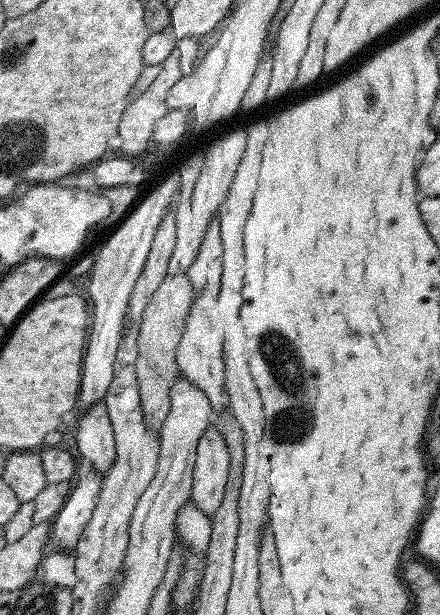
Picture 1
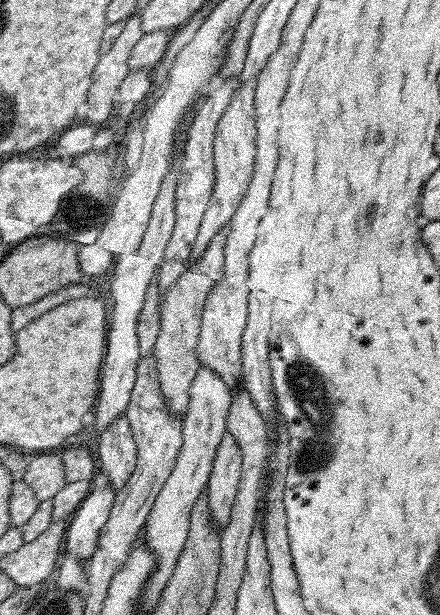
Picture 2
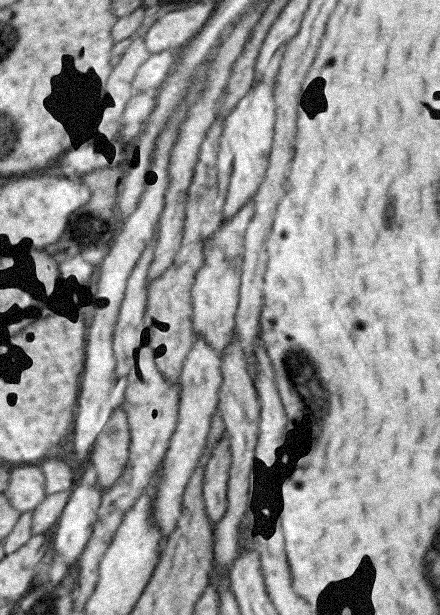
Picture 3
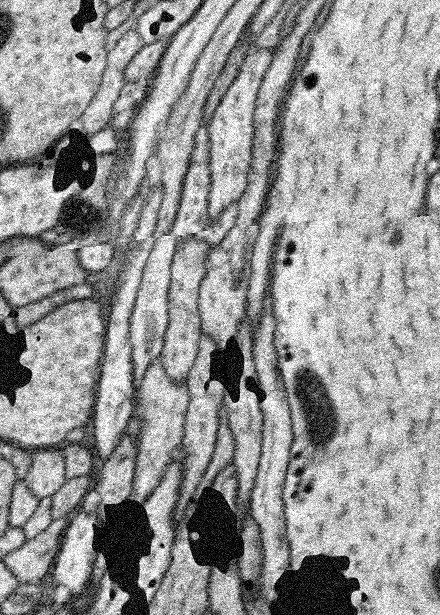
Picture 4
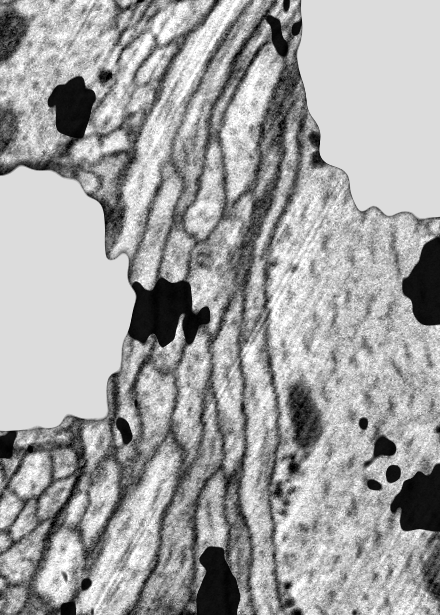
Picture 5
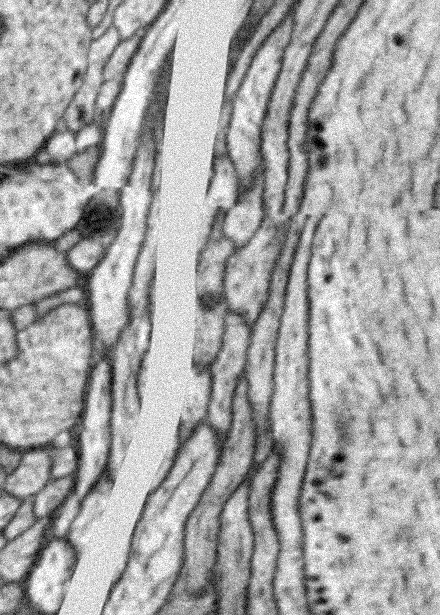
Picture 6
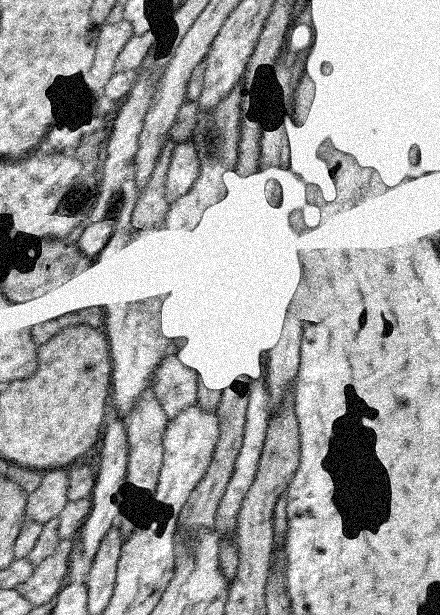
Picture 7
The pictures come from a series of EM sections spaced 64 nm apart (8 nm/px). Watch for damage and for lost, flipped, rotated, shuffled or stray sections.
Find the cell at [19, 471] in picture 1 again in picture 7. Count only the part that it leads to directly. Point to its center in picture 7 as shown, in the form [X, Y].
[45, 505]

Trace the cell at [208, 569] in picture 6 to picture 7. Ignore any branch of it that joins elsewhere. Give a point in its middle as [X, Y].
[200, 511]

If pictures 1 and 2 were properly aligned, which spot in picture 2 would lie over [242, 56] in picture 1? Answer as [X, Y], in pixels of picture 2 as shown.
[216, 47]

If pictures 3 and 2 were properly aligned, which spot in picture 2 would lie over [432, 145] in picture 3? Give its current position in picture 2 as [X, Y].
[412, 156]

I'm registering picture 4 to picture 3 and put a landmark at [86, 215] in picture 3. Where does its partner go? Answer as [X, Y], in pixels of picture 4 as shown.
[80, 202]

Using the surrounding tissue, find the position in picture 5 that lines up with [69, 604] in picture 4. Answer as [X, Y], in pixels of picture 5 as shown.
[56, 605]

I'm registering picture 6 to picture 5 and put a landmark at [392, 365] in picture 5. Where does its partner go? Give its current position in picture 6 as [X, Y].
[433, 375]

